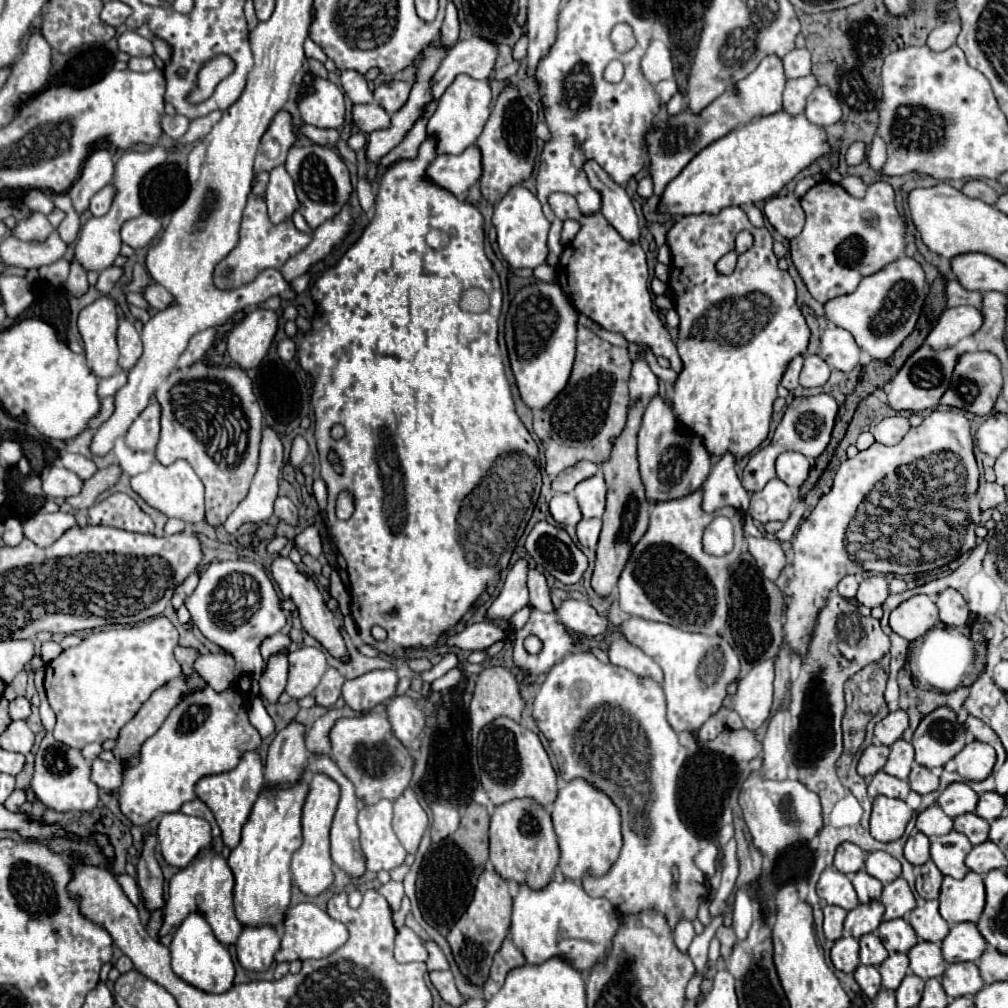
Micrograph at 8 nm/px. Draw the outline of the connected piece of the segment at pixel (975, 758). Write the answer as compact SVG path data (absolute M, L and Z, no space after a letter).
M973 741L955 757L957 773L967 781L983 781L991 775L995 765L995 749L987 743Z

